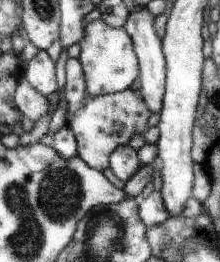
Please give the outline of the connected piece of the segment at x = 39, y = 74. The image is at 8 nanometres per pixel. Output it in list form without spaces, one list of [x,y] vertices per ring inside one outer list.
[[[40,50],[31,61],[28,62],[23,77],[38,93],[45,98],[59,90],[56,81],[55,64],[46,51]]]

